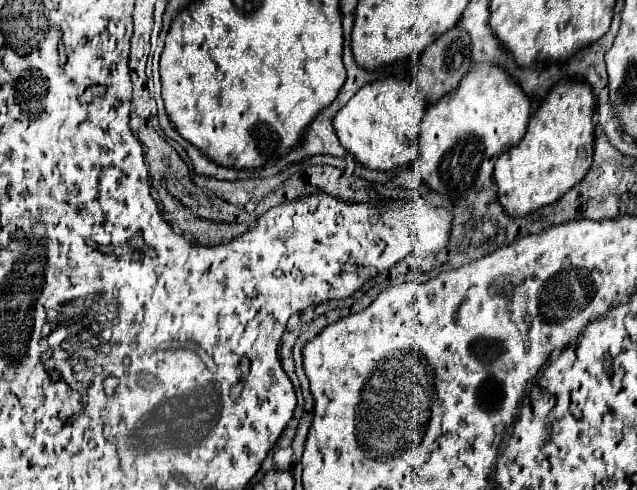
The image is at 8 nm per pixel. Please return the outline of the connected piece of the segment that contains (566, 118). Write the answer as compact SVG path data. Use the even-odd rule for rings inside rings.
M560 80L540 108L532 114L528 122L528 130L514 148L504 152L494 166L494 182L498 186L498 202L504 208L506 214L510 216L526 216L540 206L556 202L564 192L568 192L574 184L578 184L584 174L588 172L592 164L592 146L594 146L594 108L596 108L596 98L592 92L592 86L588 82L580 80Z

